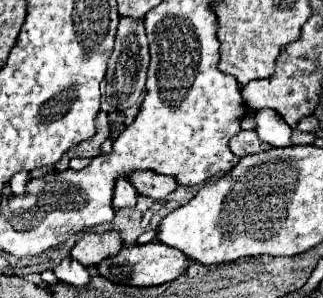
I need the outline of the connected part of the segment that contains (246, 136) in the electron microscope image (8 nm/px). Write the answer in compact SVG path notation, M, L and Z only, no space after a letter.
M240 130L240 134L236 134L230 142L230 150L238 156L238 158L244 158L248 154L258 154L258 152L264 152L264 150L270 150L270 146L266 142L262 142L256 132L250 132L250 130Z

